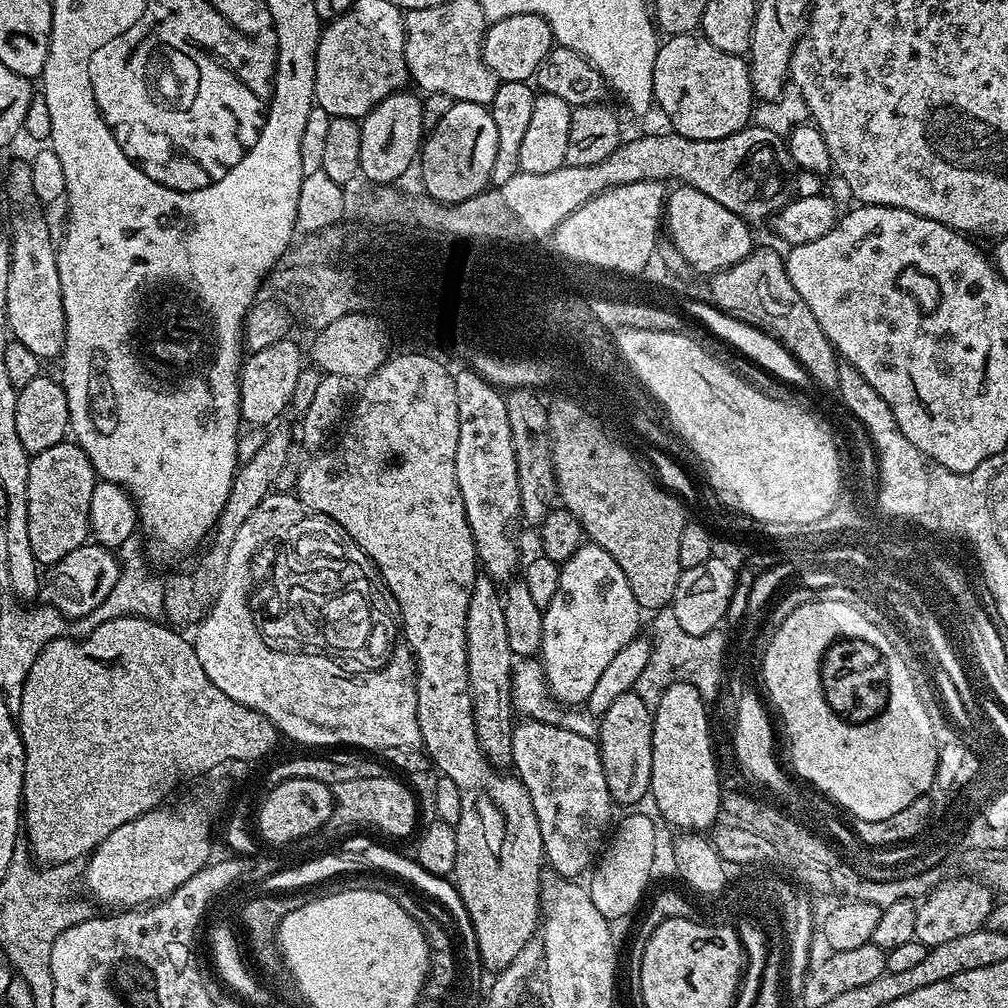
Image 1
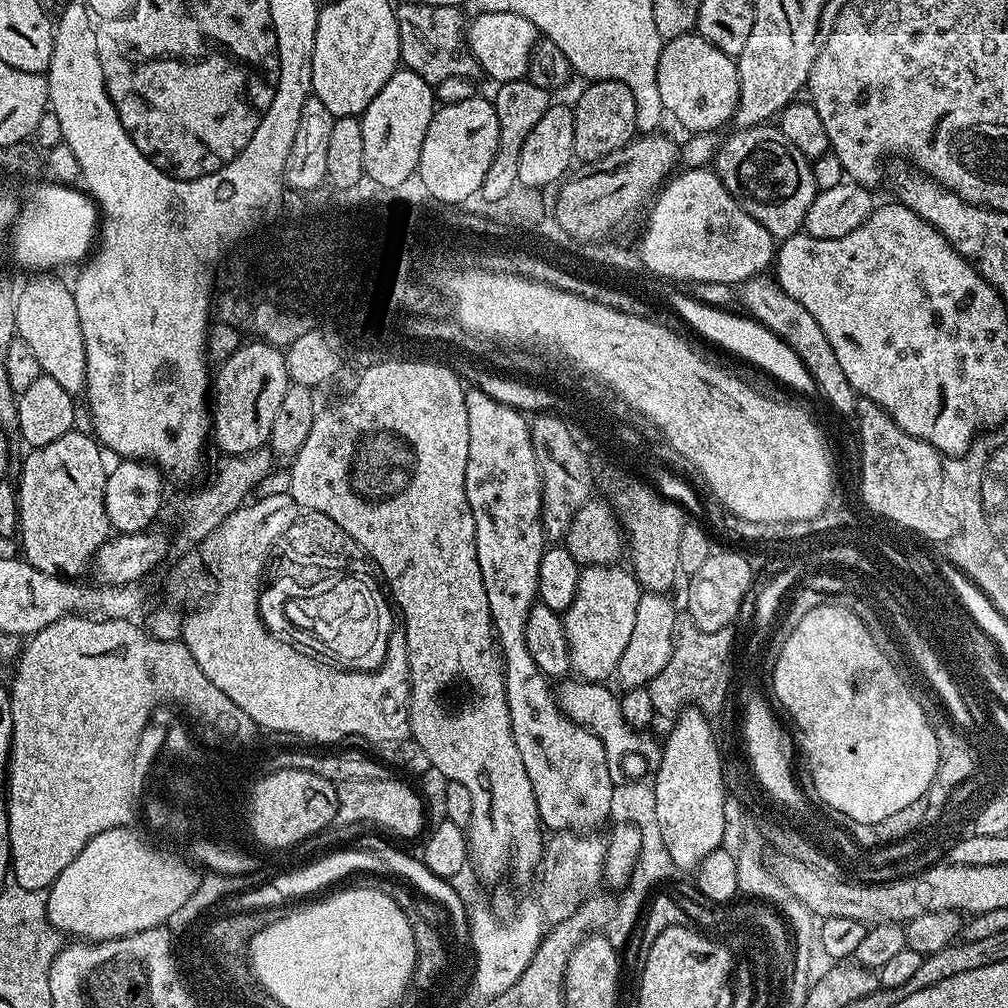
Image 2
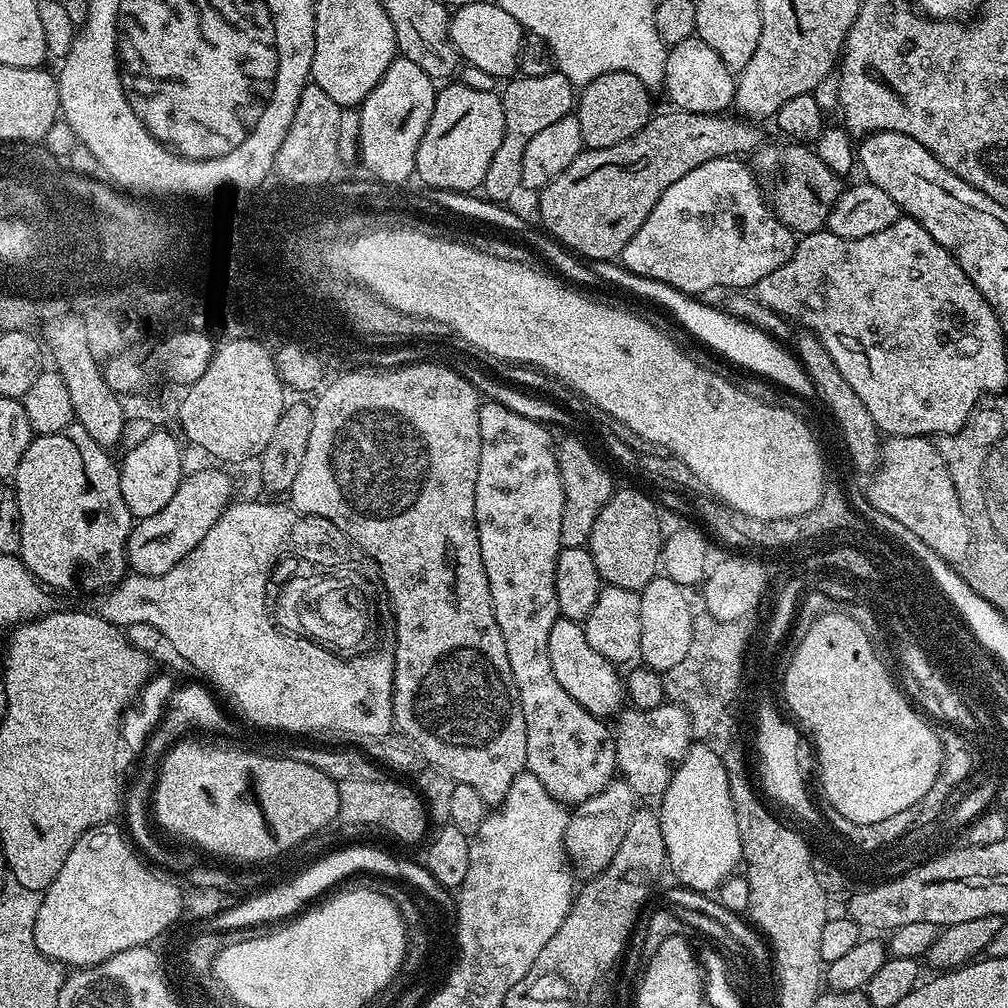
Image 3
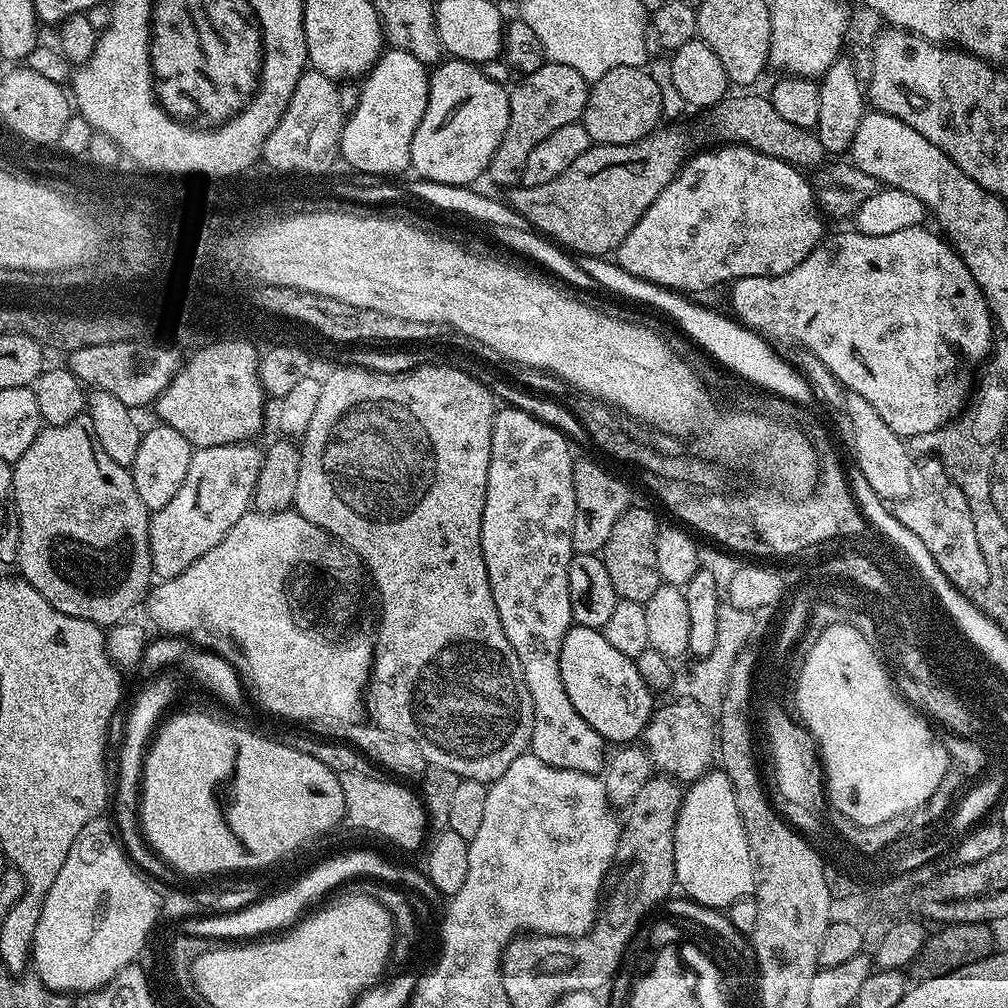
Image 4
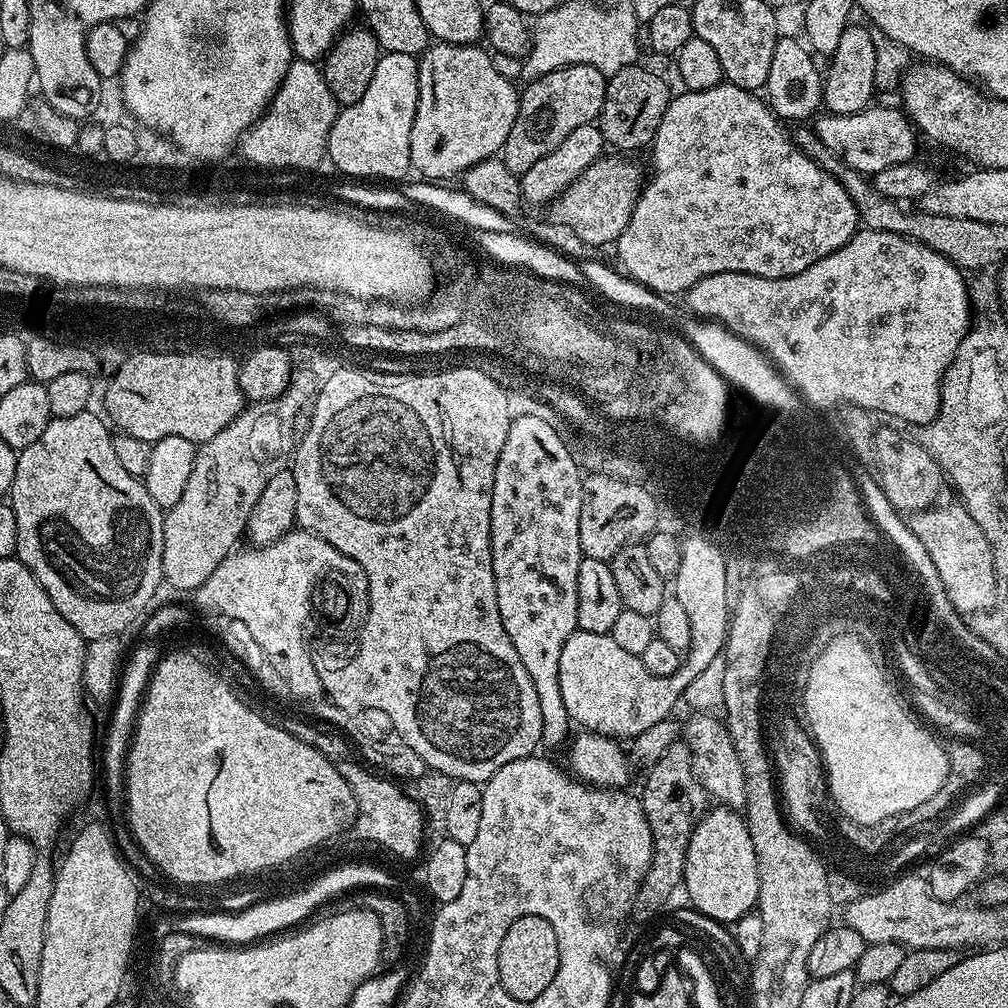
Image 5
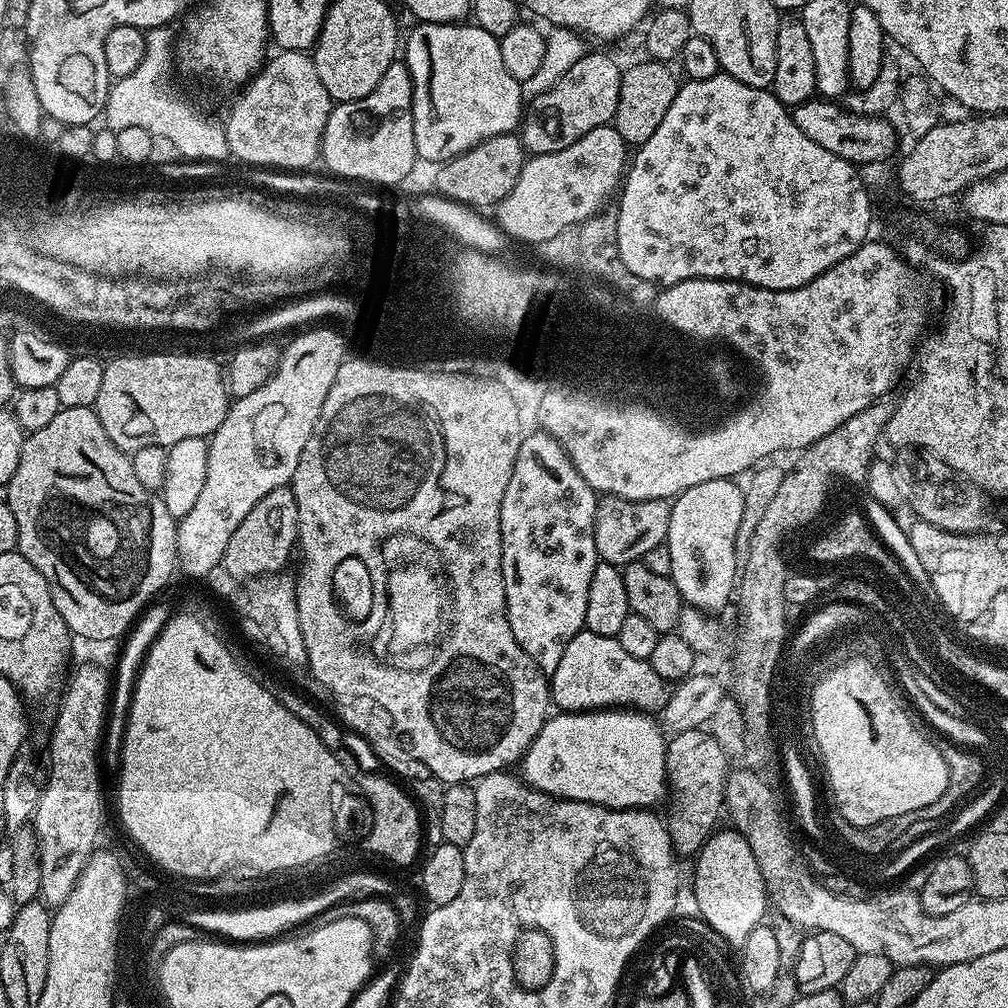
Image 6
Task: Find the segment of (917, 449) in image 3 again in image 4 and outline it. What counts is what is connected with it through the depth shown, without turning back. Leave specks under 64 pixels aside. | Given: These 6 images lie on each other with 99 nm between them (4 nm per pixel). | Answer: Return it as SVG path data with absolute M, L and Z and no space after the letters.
M935 458L919 461L914 472L912 492L902 500L895 501L894 513L898 522L906 526L926 546L927 559L933 560L935 571L942 571L956 587L958 584L985 584L986 568L978 534L966 494L953 480L943 464Z

